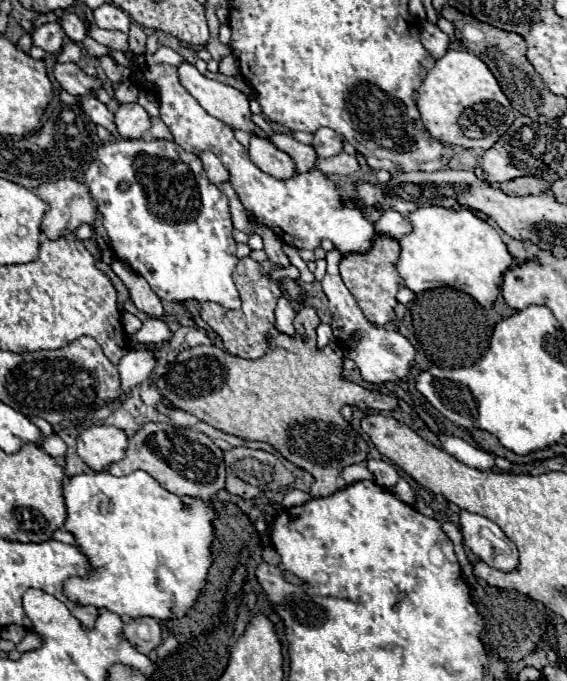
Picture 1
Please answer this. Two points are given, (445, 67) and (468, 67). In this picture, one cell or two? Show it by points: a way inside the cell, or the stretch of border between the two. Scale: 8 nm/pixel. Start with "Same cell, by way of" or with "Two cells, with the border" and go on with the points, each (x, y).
Same cell, by way of (454, 71)

